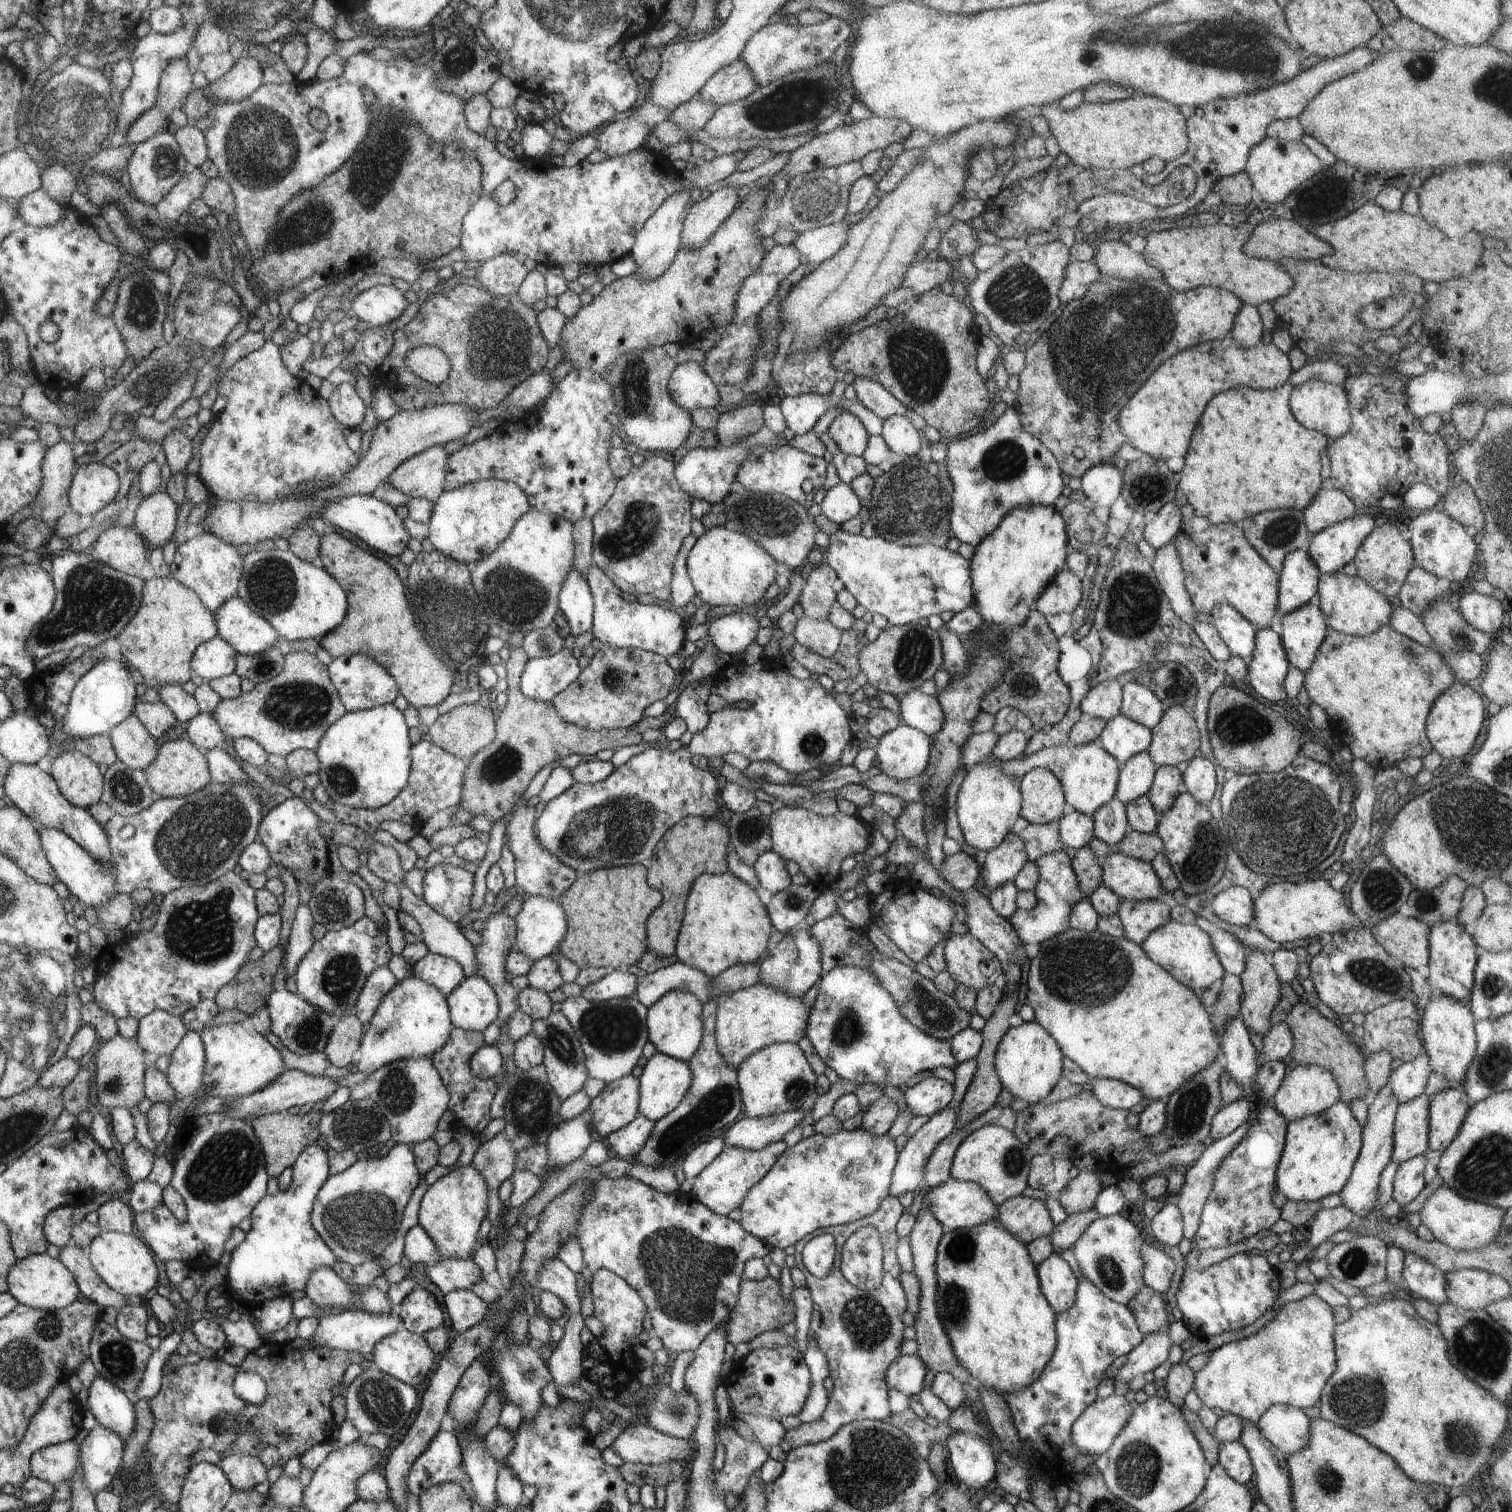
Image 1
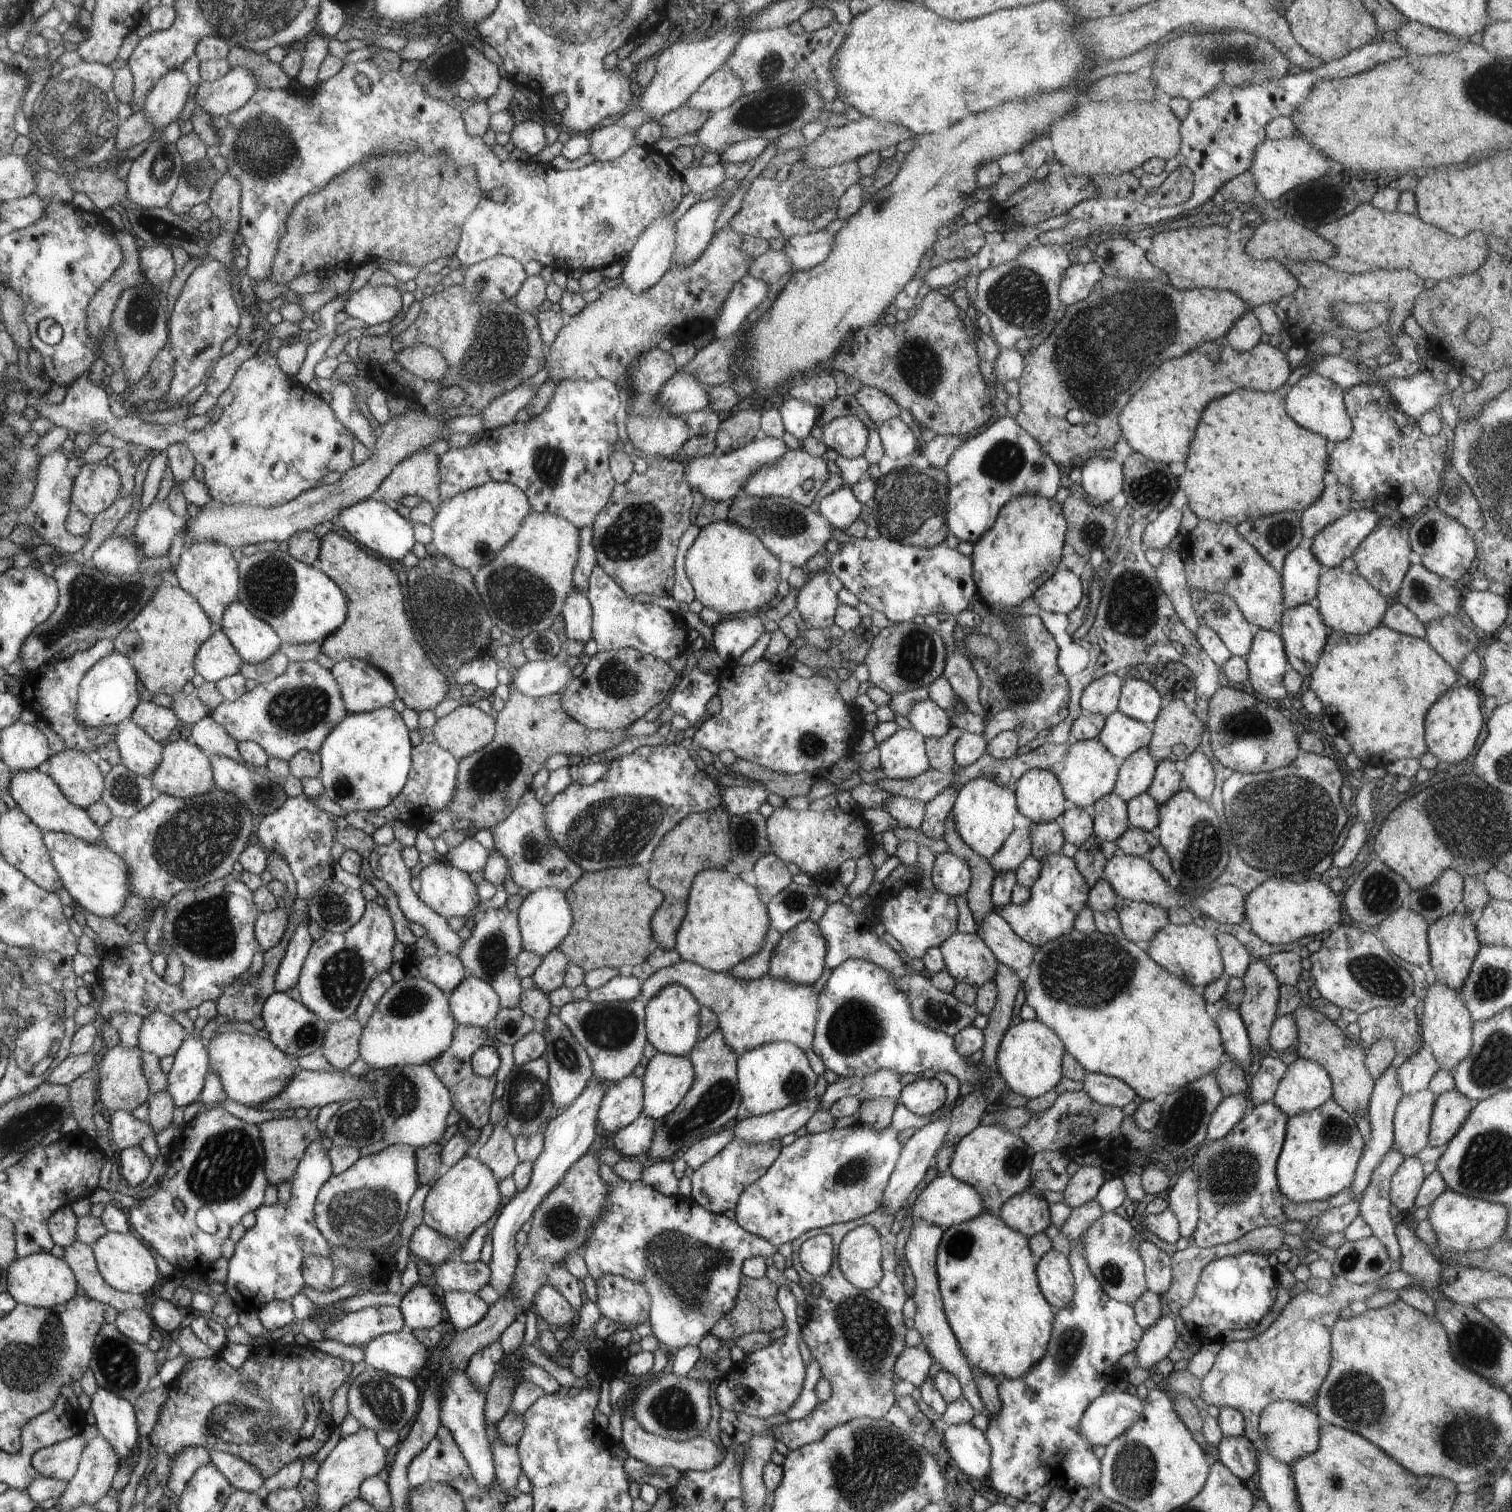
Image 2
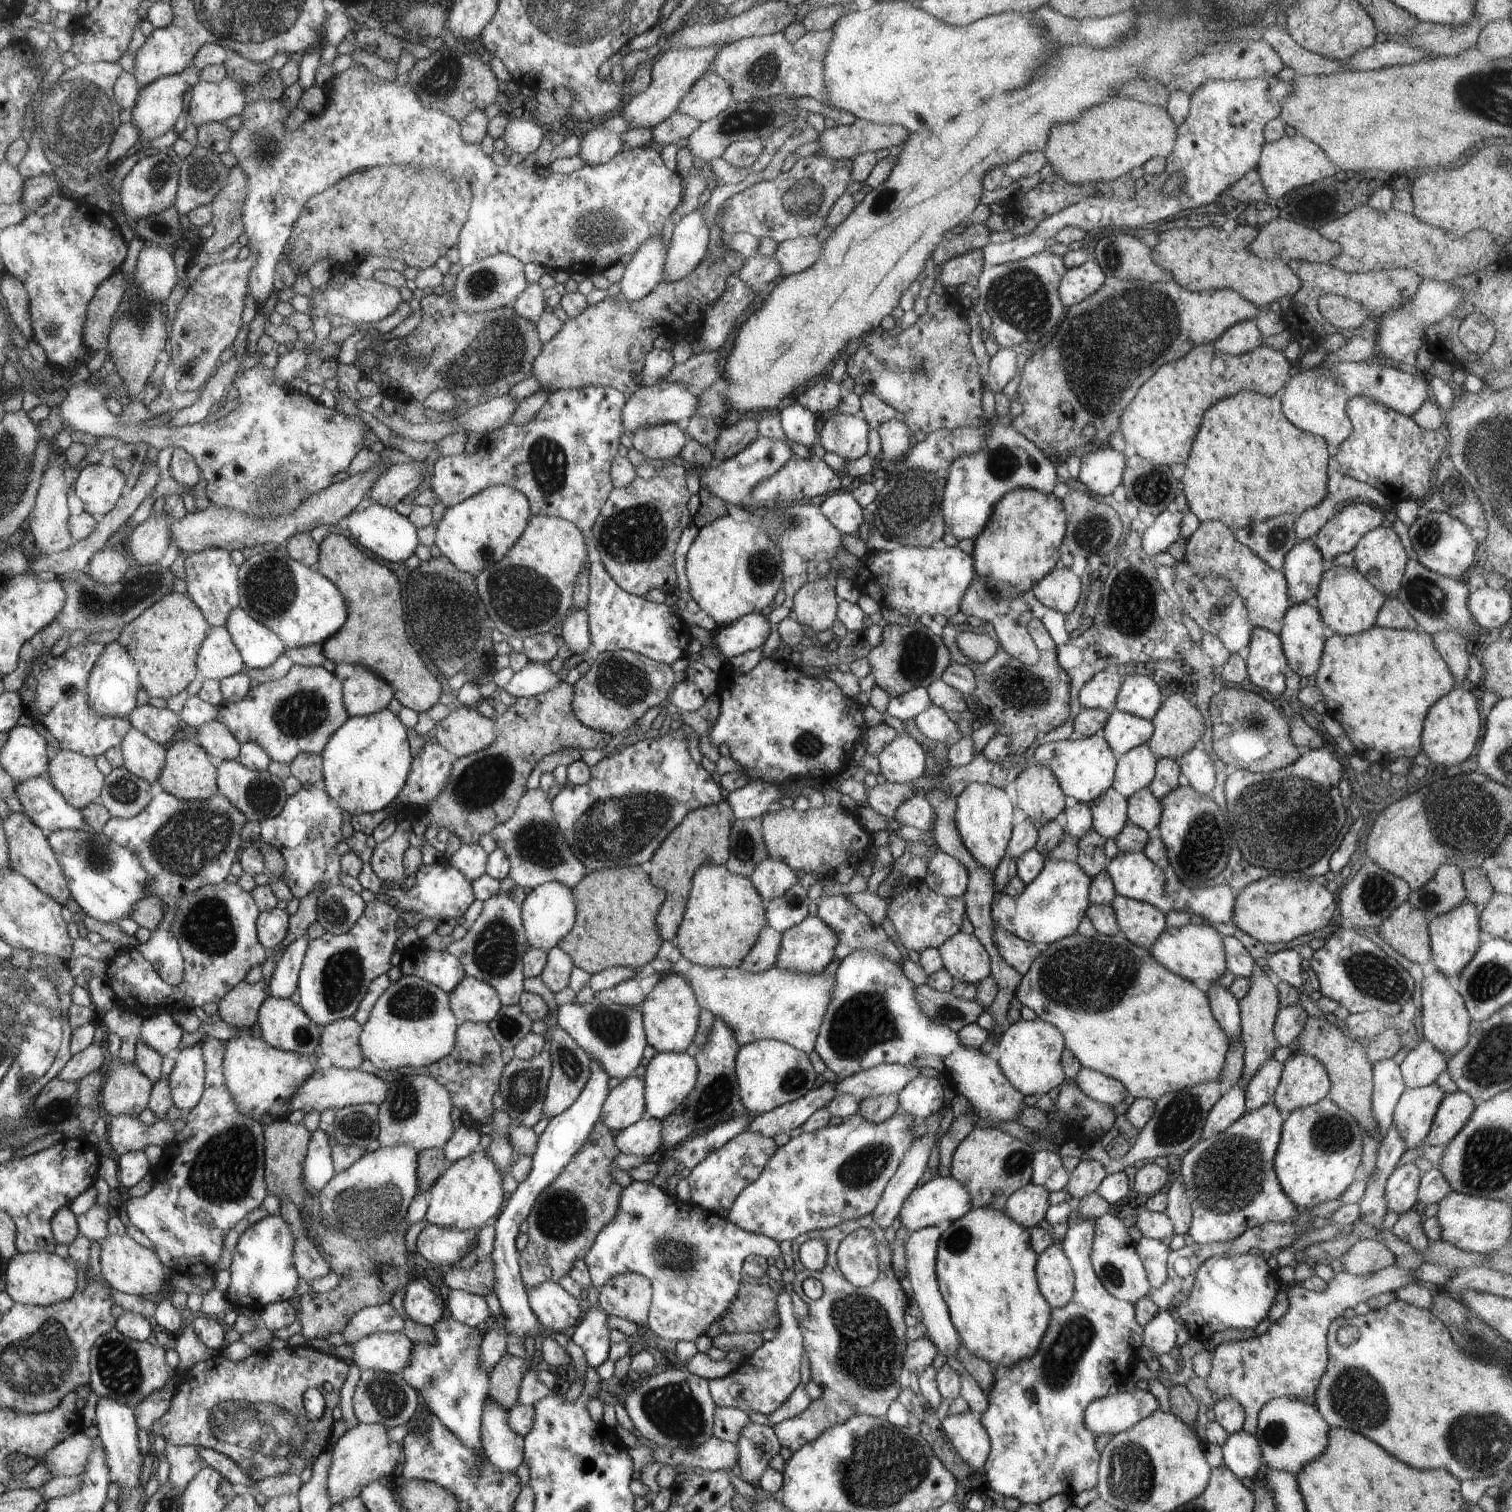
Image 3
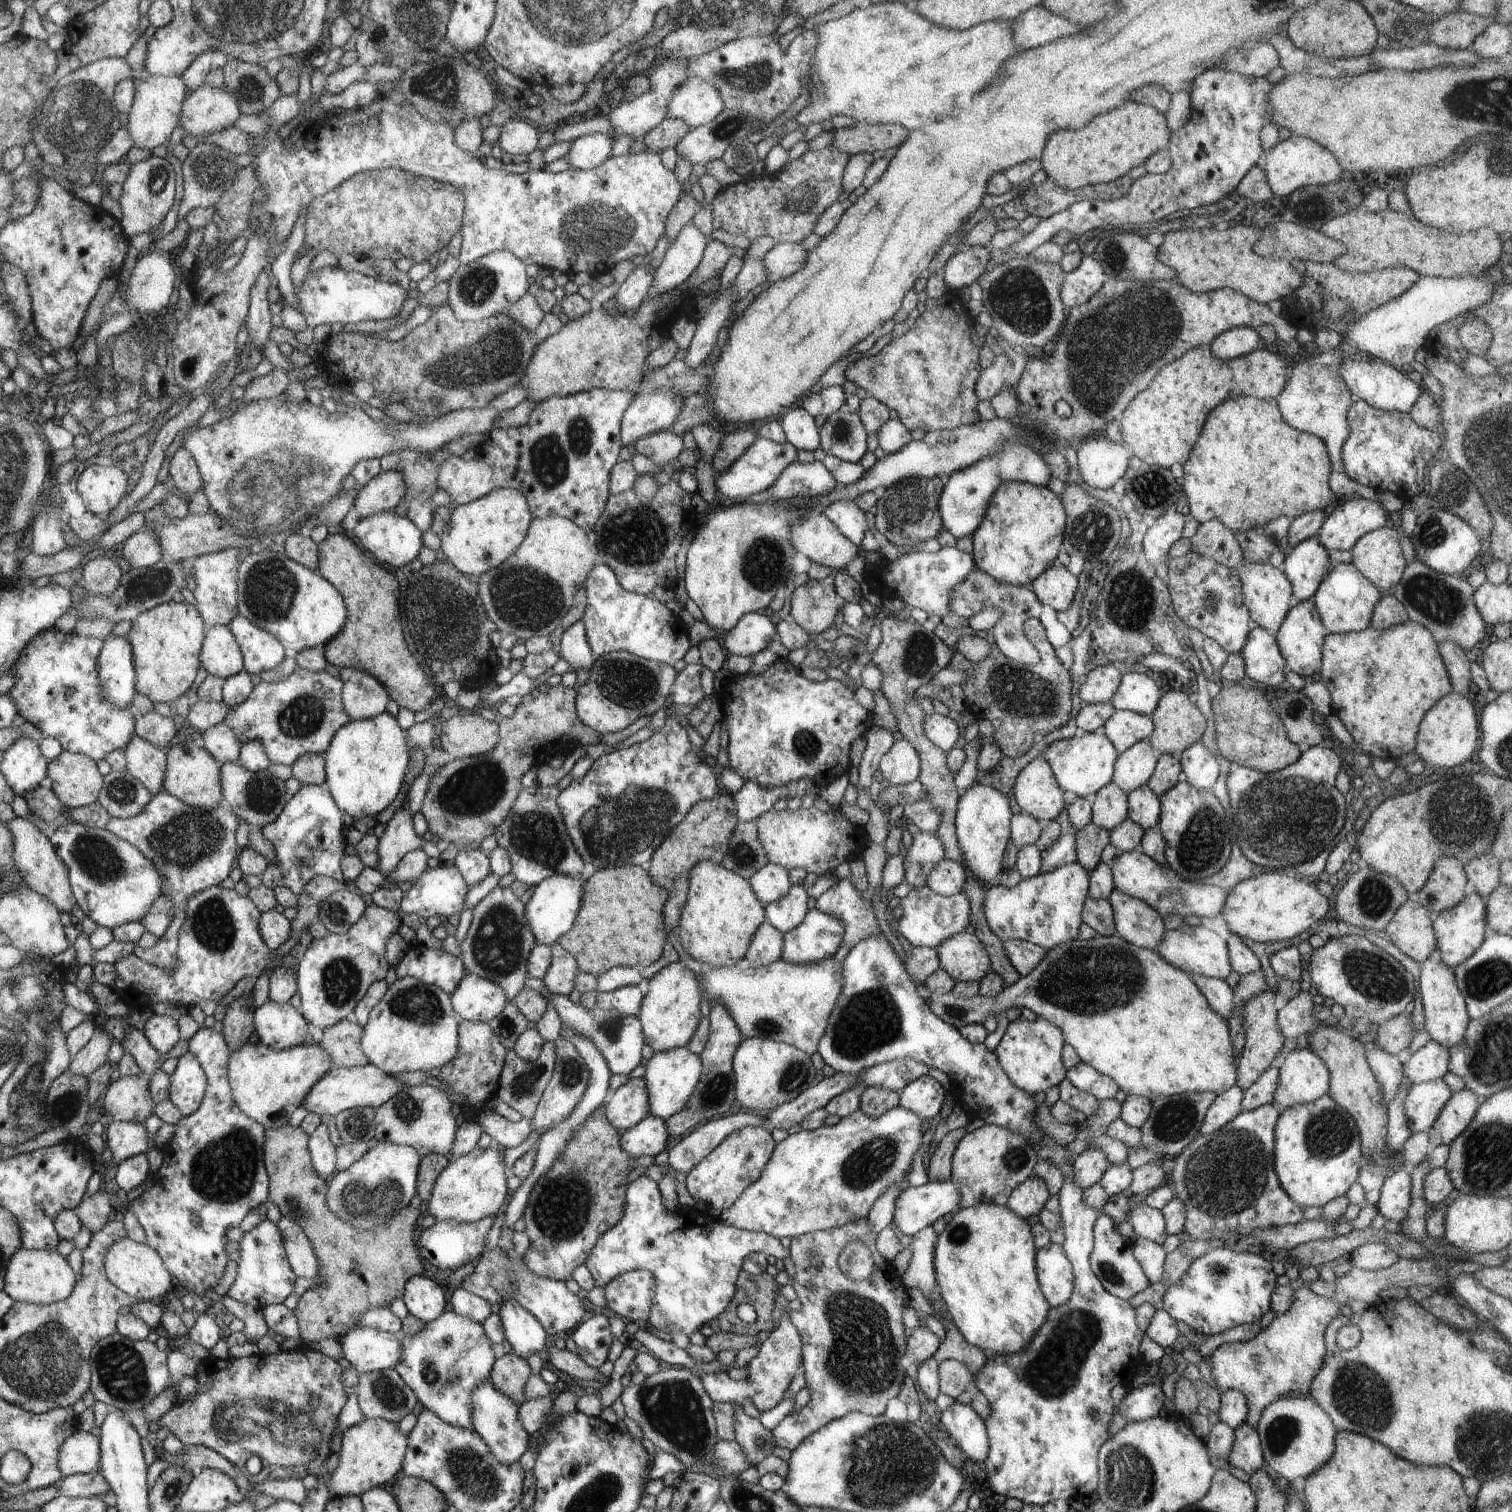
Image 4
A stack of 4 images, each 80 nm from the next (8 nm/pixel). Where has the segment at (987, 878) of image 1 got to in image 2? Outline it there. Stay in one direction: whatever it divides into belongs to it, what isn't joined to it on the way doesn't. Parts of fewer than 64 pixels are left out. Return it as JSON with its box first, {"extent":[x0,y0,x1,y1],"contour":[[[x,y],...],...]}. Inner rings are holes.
{"extent":[989,828,1031,874],"contour":[[[1030,828],[1014,829],[1001,844],[1000,850],[989,860],[998,874],[1000,871],[1015,871],[1019,864],[1031,854]]]}

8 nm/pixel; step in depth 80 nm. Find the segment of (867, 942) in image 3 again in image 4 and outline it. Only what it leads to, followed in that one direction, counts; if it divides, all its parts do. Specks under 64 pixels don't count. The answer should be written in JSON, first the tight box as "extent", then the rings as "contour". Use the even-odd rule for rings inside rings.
{"extent":[816,875,882,948],"contour":[[[854,875],[842,878],[816,900],[816,909],[844,924],[842,946],[852,948],[860,940],[882,934],[878,920],[863,892],[854,888]]]}

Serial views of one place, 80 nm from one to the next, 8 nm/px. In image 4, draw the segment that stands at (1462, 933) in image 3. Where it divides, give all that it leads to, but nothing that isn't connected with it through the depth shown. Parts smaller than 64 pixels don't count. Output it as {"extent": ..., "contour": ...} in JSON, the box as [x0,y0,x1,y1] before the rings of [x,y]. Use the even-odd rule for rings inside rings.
{"extent":[1432,893,1486,969],"contour":[[[1476,893],[1466,896],[1459,904],[1452,909],[1442,910],[1433,915],[1432,928],[1436,934],[1436,954],[1439,961],[1453,969],[1466,962],[1484,942],[1484,927],[1486,926],[1485,902]]]}

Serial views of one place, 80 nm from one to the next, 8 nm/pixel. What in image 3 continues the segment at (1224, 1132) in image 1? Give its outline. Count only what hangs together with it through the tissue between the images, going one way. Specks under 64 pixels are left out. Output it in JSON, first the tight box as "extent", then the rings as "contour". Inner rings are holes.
{"extent":[1203,1085,1246,1139],"contour":[[[1234,1085],[1209,1110],[1203,1126],[1203,1138],[1207,1139],[1220,1131],[1226,1130],[1244,1112],[1246,1112],[1245,1089]]]}

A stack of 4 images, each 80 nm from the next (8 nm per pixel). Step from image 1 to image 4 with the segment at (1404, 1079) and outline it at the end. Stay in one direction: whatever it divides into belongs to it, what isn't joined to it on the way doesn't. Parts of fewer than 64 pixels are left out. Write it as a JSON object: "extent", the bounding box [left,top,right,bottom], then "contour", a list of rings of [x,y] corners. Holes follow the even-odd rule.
{"extent":[1403,1041,1449,1085],"contour":[[[1429,1041],[1403,1065],[1403,1074],[1413,1085],[1442,1079],[1448,1070],[1449,1048]]]}

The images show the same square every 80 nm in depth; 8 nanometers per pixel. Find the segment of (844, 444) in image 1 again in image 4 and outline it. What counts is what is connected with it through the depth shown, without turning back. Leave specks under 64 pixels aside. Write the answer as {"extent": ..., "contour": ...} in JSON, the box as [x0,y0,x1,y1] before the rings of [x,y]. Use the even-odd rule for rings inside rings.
{"extent":[819,412,868,463],"contour":[[[836,412],[819,429],[819,449],[842,461],[858,463],[867,452],[868,433],[860,416]]]}

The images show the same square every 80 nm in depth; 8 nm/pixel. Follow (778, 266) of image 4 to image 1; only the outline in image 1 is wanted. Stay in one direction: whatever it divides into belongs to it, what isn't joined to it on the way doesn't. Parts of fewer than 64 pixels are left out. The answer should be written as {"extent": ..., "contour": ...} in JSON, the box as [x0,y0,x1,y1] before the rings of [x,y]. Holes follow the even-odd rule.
{"extent":[793,221,852,266],"contour":[[[840,221],[799,233],[793,247],[799,252],[800,262],[803,265],[818,266],[826,259],[832,258],[845,243],[851,226],[852,224],[846,225]]]}

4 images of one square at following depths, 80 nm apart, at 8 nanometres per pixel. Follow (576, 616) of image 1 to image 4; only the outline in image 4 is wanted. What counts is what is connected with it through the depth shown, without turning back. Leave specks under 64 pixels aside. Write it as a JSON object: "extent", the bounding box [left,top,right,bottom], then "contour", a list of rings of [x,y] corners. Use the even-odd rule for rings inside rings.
{"extent":[560,620,595,671],"contour":[[[582,620],[574,622],[570,628],[564,630],[560,640],[560,657],[571,666],[571,671],[588,670],[595,665],[593,650],[586,636],[585,625]]]}

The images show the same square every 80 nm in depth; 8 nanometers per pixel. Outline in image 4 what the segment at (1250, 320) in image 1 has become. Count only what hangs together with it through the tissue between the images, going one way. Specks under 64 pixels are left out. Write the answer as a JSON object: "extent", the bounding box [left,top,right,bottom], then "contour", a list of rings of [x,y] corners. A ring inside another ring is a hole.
{"extent":[1209,326,1259,360],"contour":[[[1242,326],[1220,334],[1209,345],[1209,348],[1212,350],[1212,354],[1222,358],[1222,360],[1233,360],[1251,354],[1258,349],[1259,340],[1259,333],[1254,328]]]}

